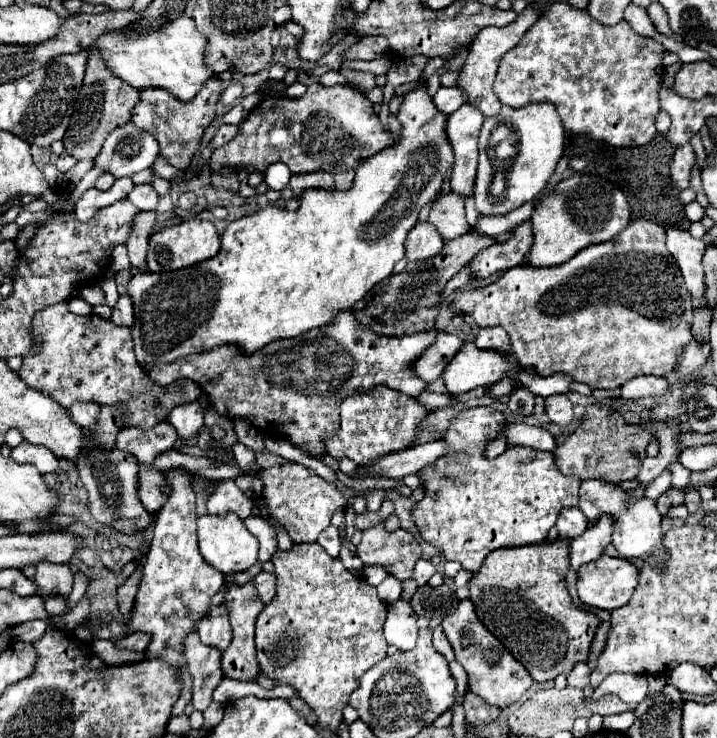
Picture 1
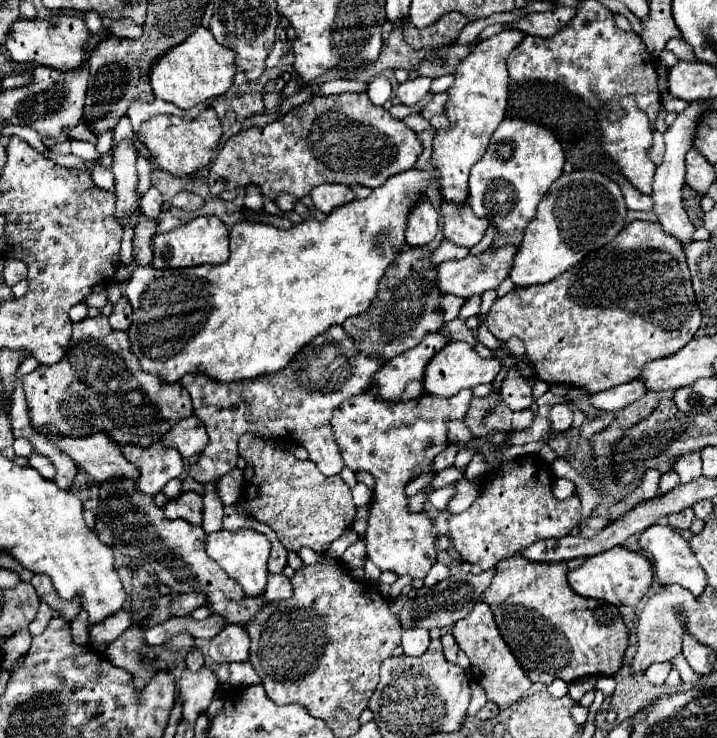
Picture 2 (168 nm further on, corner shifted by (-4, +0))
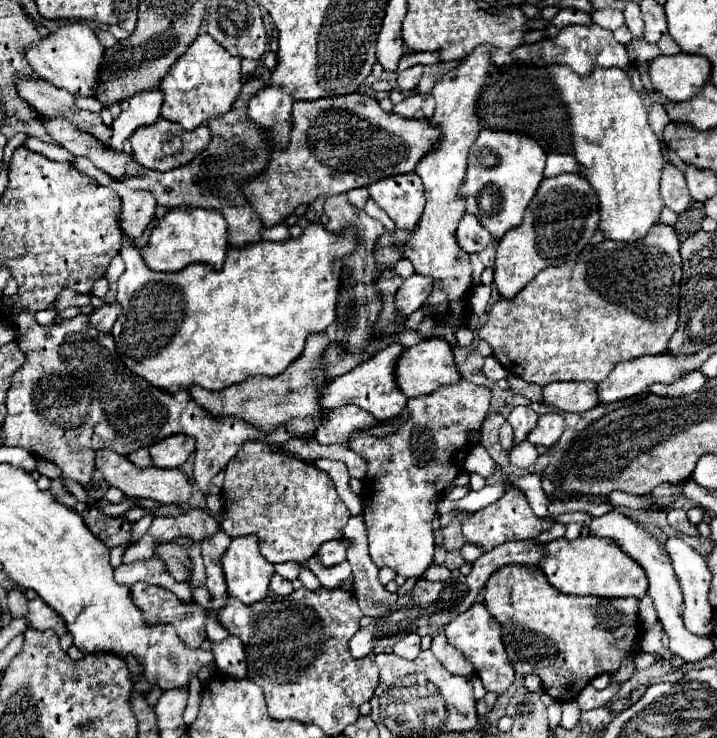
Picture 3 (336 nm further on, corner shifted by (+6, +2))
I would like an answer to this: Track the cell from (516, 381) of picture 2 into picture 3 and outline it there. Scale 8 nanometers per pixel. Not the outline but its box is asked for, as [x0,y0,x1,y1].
[508,406,538,444]

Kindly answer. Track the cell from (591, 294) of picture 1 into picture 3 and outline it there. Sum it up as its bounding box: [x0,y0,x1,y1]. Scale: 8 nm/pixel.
[478,224,682,386]

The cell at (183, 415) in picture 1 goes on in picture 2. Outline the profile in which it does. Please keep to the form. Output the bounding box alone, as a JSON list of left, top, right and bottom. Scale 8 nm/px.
[162,416,208,458]

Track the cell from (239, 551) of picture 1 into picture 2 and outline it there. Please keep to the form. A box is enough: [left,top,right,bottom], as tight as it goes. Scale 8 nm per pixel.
[206,528,270,596]

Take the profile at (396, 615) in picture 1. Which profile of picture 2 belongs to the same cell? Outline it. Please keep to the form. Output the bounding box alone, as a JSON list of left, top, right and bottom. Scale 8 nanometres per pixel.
[400,628,430,656]

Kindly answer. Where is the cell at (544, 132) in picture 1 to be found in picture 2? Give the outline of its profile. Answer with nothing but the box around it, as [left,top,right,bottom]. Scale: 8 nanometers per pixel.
[470,116,564,232]

